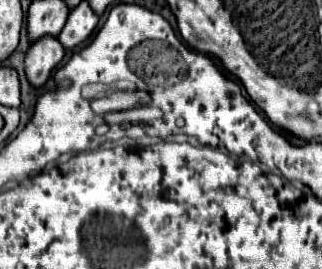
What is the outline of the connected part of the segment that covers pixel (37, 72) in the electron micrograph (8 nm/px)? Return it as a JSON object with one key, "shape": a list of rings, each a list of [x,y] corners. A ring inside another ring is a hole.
{"shape":[[[44,35],[38,41],[32,41],[28,53],[26,53],[26,77],[34,87],[40,87],[52,69],[62,61],[64,47],[58,41],[58,37]]]}

